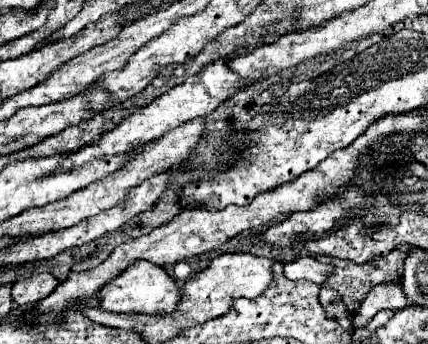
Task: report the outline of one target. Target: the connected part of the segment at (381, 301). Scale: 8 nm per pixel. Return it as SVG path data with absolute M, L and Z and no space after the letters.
M374 286L368 292L368 298L362 302L358 314L352 316L352 324L354 328L362 328L386 306L390 306L390 310L400 310L406 304L408 300L404 298L404 292L400 290L400 286Z

